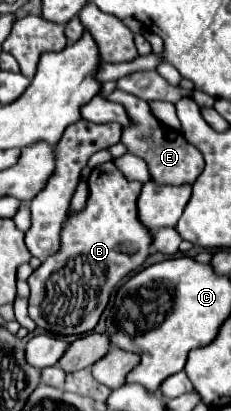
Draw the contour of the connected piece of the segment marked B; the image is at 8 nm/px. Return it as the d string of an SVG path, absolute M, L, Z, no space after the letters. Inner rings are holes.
M113 161L101 163L91 171L89 199L85 209L67 211L67 221L63 223L61 231L61 249L45 259L41 267L37 267L27 279L31 287L29 317L37 323L37 327L45 329L51 335L83 335L93 331L117 283L127 273L139 269L145 263L145 259L149 257L149 247L153 243L153 233L139 221L137 215L137 197L141 193L141 187L143 183L125 179L125 175L115 167Z

